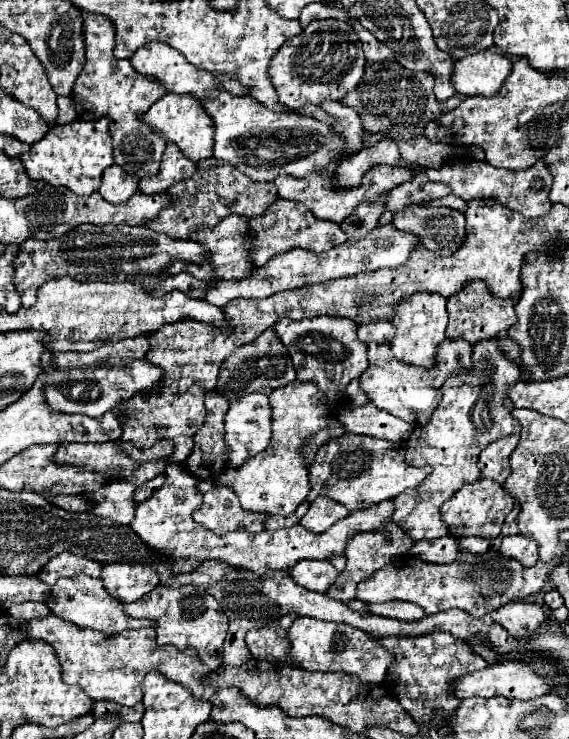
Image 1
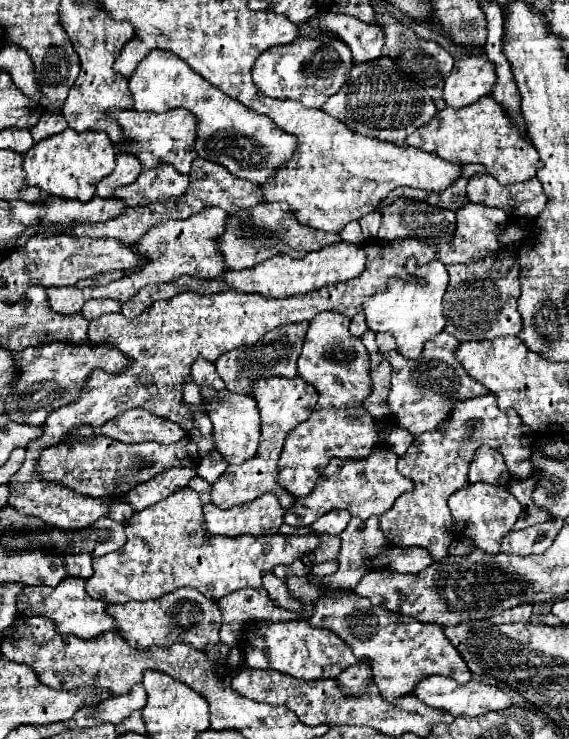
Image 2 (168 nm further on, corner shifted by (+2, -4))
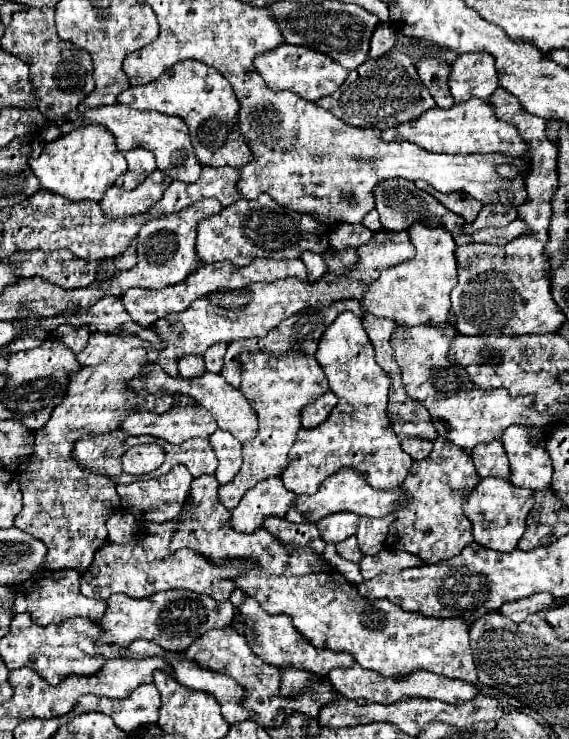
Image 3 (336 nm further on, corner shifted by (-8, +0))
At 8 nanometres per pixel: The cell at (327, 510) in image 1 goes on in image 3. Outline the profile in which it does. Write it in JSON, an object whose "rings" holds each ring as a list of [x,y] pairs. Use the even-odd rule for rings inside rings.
{"rings":[[[330,514],[330,516],[322,518],[322,522],[318,522],[316,526],[320,530],[320,536],[326,542],[340,542],[340,540],[356,534],[358,520],[360,520],[360,516],[356,516],[356,514]]]}

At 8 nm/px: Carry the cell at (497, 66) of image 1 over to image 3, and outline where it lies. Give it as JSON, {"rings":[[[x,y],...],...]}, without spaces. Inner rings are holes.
{"rings":[[[468,52],[458,56],[450,72],[450,92],[456,102],[466,102],[472,96],[488,102],[498,88],[494,58],[486,52]]]}

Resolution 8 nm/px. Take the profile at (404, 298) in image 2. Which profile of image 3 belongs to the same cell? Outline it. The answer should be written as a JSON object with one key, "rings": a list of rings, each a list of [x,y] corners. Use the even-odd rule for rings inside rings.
{"rings":[[[424,224],[408,228],[410,242],[416,246],[416,256],[404,264],[392,266],[366,288],[364,310],[374,316],[384,316],[402,326],[438,326],[448,320],[450,292],[458,282],[454,250],[456,242],[448,230],[428,230]]]}

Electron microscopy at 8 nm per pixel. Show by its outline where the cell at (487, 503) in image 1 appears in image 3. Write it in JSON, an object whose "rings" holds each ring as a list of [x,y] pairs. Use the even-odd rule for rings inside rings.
{"rings":[[[482,478],[464,502],[464,514],[472,522],[472,534],[478,544],[500,552],[510,552],[516,548],[520,536],[524,534],[526,516],[532,510],[532,506],[532,490],[518,488],[502,478]]]}

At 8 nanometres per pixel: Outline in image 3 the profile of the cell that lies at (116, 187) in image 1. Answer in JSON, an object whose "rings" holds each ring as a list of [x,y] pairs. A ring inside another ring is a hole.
{"rings":[[[134,148],[124,156],[128,160],[128,172],[118,178],[118,186],[122,186],[124,190],[132,190],[140,182],[144,182],[148,174],[156,170],[156,162],[154,162],[154,154],[150,154],[150,150],[146,148]]]}

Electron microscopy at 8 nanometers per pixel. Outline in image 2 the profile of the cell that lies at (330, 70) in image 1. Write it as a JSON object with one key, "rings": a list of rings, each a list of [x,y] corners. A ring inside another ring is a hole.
{"rings":[[[324,34],[316,40],[296,38],[290,44],[268,48],[254,62],[252,80],[270,98],[298,100],[308,108],[320,108],[330,96],[336,94],[336,90],[340,90],[340,86],[344,86],[352,66],[350,48],[340,38],[326,38]]]}

